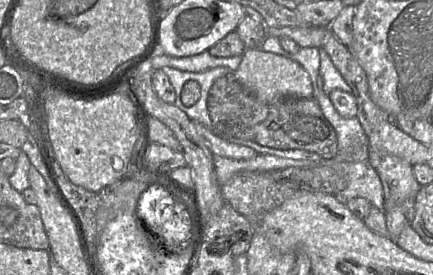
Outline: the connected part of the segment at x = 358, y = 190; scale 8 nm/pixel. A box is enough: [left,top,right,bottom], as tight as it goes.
[331,160,384,210]

